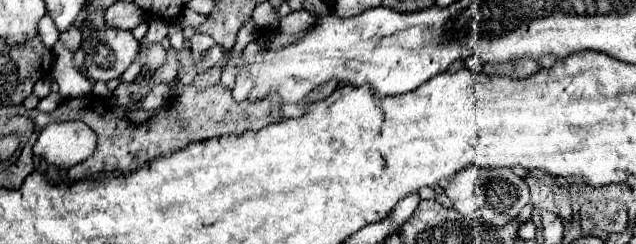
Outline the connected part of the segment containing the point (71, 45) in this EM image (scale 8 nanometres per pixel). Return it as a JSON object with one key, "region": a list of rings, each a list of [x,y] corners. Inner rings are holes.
{"region":[[[70,26],[68,30],[64,30],[60,34],[60,42],[70,50],[70,52],[76,52],[80,48],[80,30],[76,26]]]}

